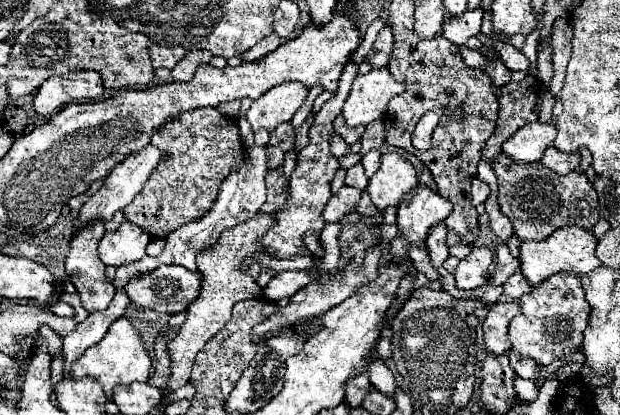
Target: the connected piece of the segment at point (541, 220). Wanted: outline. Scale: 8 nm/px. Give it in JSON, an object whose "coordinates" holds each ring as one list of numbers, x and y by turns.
{"coordinates":[[506,155,494,157,492,167,498,177,500,211,512,221,514,233,524,241,540,241,566,225,578,225,586,231,592,231,600,219,596,191,588,177,580,171,556,175,542,163,522,165]]}

